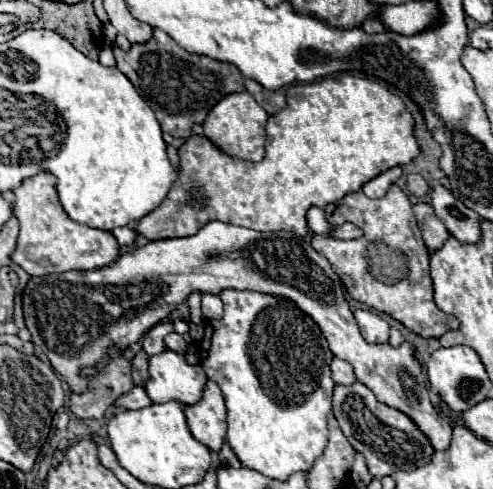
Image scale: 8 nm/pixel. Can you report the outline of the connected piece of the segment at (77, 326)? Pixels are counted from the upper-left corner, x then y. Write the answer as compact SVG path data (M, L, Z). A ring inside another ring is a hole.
M215 220L215 222L209 222L205 228L201 228L195 236L157 240L157 242L147 242L143 246L137 246L131 252L121 254L115 262L111 262L105 268L95 268L95 270L85 270L85 272L69 270L63 274L31 278L23 290L23 314L27 308L25 326L31 332L33 344L43 350L51 366L65 378L65 382L69 384L73 392L83 392L87 388L87 380L79 376L79 370L83 366L105 364L109 346L119 346L121 350L129 348L131 344L139 340L143 332L147 332L155 324L169 318L177 310L177 306L193 292L219 296L221 290L227 290L227 288L253 290L253 292L273 294L277 298L291 300L299 310L309 314L313 322L317 322L317 326L321 328L321 334L329 342L331 352L337 358L347 360L353 366L355 378L363 382L377 396L379 402L405 412L419 426L419 430L431 440L435 450L449 448L453 428L449 420L441 418L429 402L423 368L415 358L413 346L409 342L403 342L399 348L391 348L389 344L369 344L363 340L355 324L353 312L349 310L341 280L333 272L331 264L313 250L309 236L297 238L291 232L257 232L251 228L231 226L231 224L223 224Z

